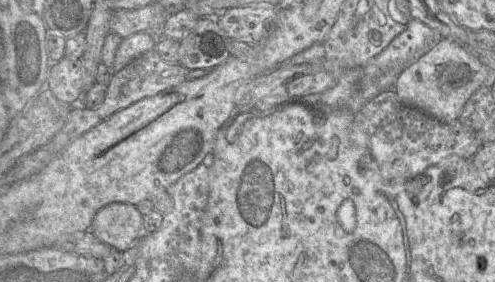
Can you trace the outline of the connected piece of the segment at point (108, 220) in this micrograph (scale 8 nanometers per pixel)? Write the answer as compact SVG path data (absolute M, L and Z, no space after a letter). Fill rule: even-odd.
M110 203L96 213L90 231L111 249L123 252L144 235L142 222L135 205Z

